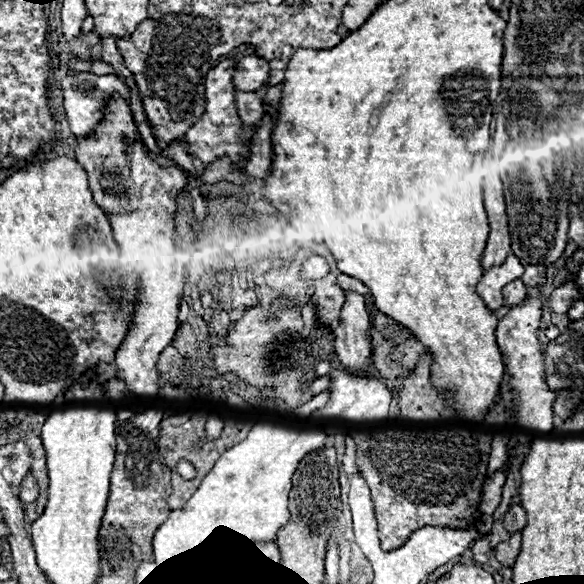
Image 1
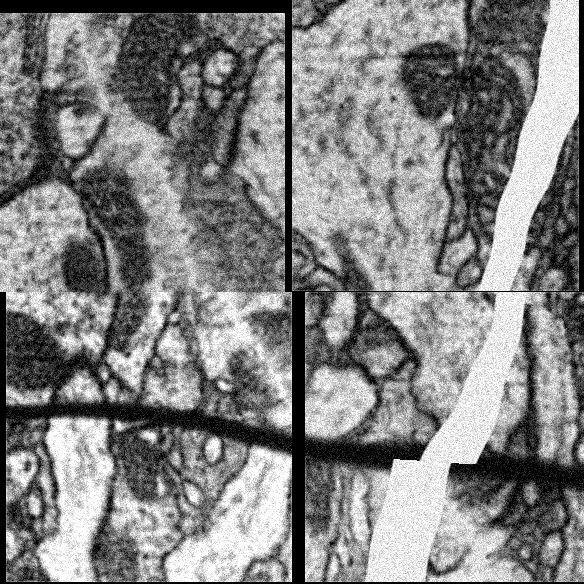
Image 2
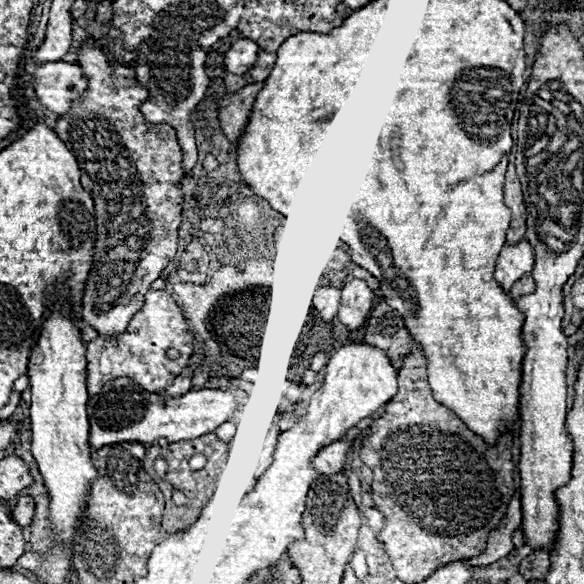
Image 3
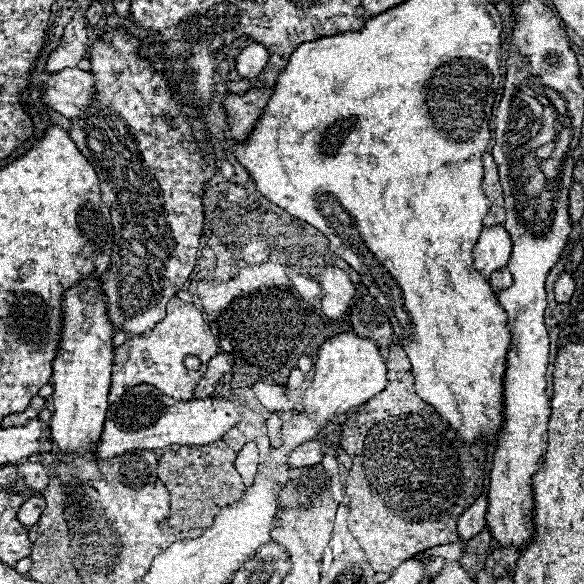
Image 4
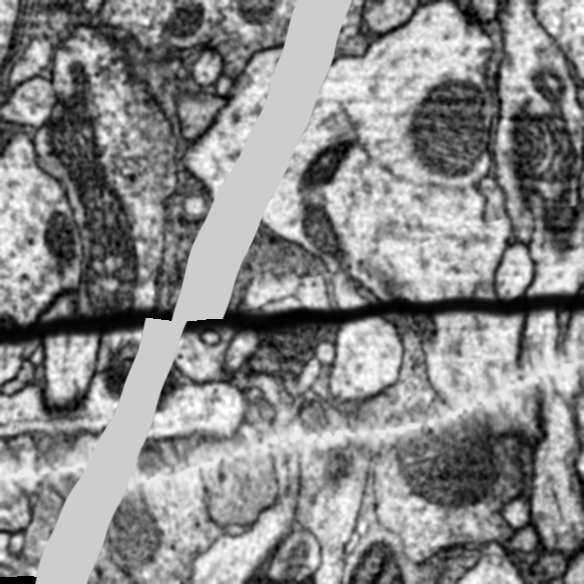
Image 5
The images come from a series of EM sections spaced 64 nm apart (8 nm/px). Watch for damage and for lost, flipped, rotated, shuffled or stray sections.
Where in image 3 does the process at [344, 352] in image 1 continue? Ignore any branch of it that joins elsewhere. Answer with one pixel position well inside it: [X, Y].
[357, 300]

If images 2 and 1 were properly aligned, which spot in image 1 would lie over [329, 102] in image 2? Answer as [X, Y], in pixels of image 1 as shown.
[353, 126]

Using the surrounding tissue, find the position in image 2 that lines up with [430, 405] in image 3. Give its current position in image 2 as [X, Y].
[406, 418]

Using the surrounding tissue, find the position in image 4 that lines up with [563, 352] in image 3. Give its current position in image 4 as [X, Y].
[543, 344]

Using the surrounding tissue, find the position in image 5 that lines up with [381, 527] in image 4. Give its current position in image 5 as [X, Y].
[411, 517]

